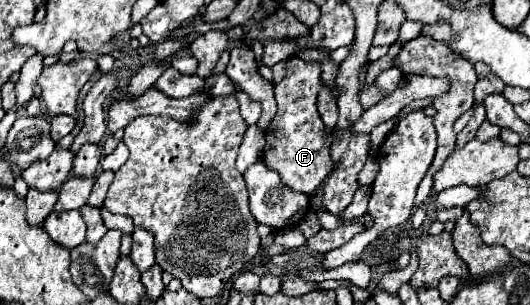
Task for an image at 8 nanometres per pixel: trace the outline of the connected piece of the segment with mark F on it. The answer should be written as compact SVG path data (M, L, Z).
M293 55L285 63L285 77L275 85L277 113L265 131L265 149L263 161L267 167L279 173L281 181L295 193L313 195L323 179L331 171L331 145L337 139L337 129L331 133L325 131L325 125L317 113L315 97L319 93L321 81L321 63L305 61L299 55Z

